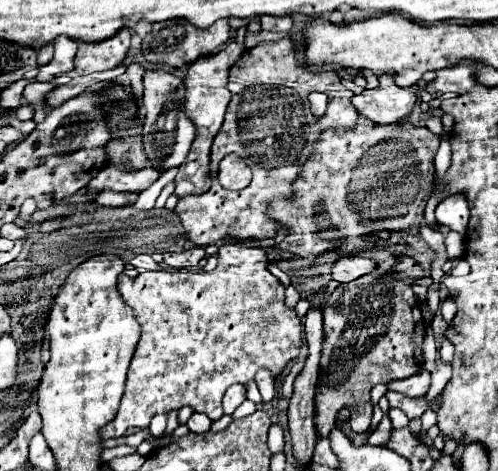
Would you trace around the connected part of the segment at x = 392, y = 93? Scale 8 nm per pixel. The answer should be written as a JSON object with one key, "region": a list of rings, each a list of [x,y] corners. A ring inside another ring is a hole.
{"region":[[[384,73],[380,75],[378,89],[364,89],[360,95],[354,95],[352,101],[360,115],[374,123],[388,125],[408,119],[416,103],[416,93],[394,85],[390,73]]]}

